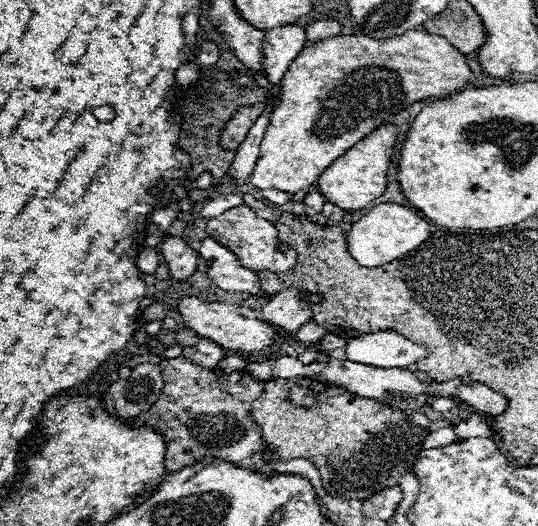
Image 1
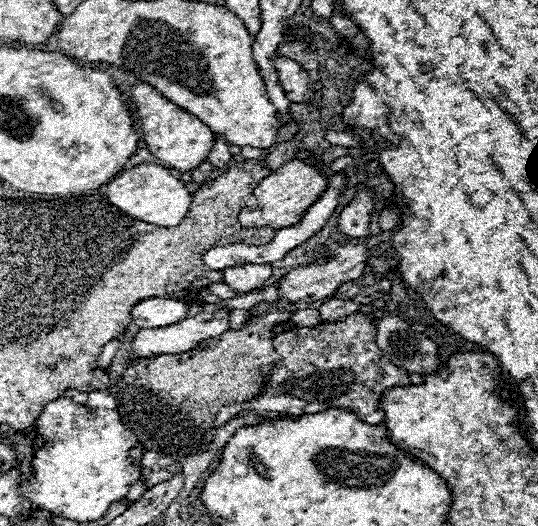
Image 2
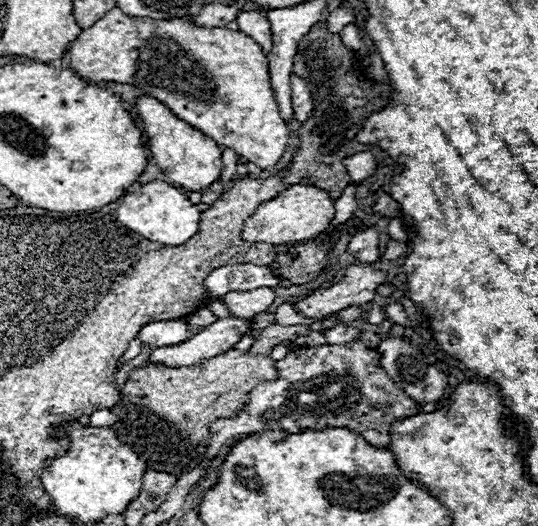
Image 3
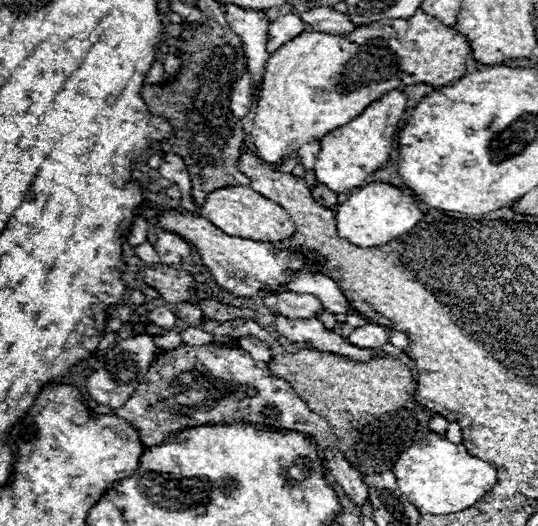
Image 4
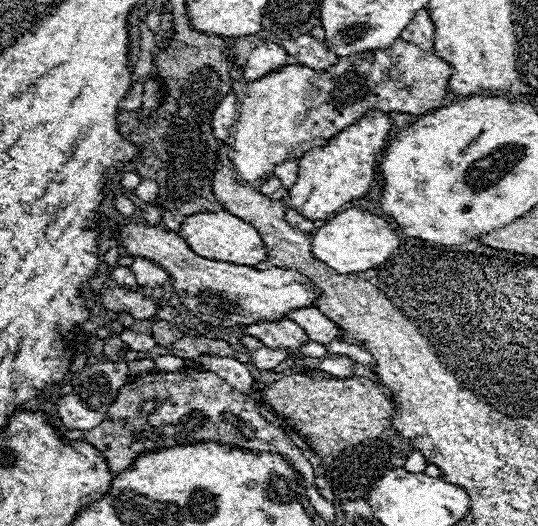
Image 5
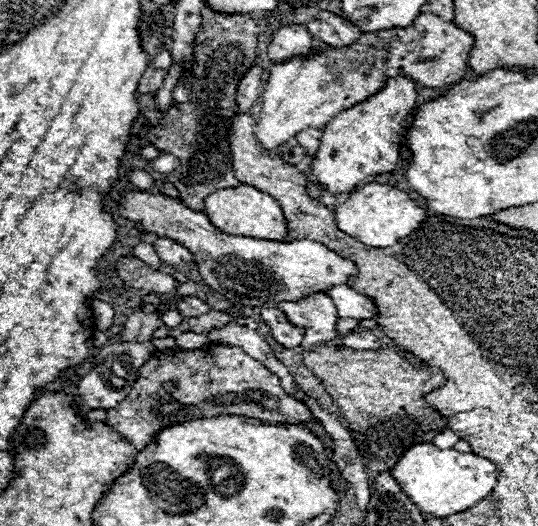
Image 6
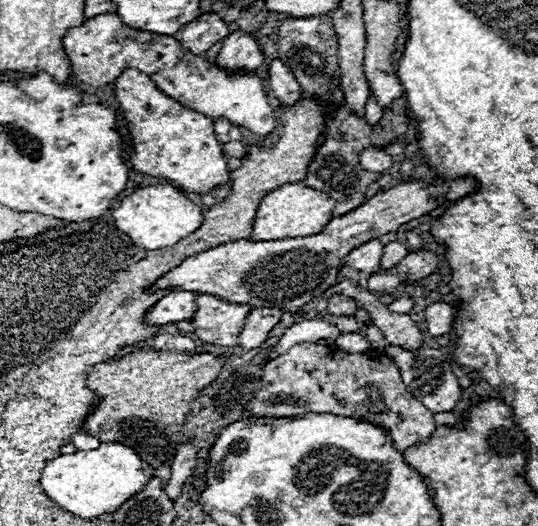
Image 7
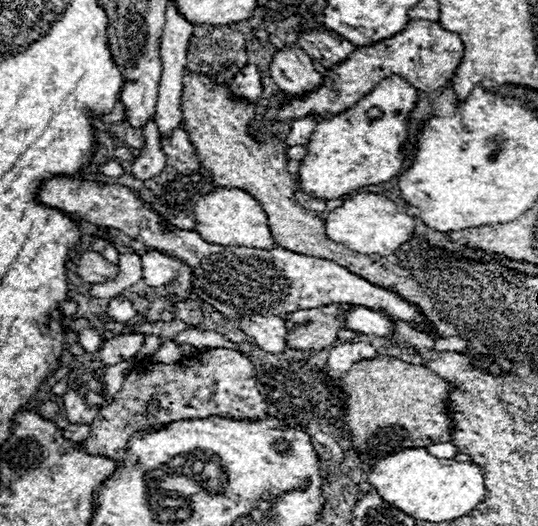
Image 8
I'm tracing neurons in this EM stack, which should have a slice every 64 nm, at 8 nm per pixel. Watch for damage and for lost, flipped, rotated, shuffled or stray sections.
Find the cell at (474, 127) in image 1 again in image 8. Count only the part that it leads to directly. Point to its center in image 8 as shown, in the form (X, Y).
(484, 166)

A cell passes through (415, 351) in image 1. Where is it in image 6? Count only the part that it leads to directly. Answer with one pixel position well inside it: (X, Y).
(356, 341)

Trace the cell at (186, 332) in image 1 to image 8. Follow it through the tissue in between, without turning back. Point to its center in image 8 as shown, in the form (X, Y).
(190, 311)

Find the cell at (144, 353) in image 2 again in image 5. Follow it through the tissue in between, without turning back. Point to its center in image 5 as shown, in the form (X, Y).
(265, 359)

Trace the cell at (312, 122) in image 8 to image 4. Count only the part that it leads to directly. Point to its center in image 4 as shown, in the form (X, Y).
(309, 154)

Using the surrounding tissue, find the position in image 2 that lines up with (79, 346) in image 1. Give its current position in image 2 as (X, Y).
(458, 298)

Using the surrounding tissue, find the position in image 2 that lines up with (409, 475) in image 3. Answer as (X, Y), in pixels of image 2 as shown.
(409, 450)

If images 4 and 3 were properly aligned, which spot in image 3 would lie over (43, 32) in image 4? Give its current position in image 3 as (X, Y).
(494, 32)

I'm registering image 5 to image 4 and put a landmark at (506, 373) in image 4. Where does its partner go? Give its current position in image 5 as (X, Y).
(481, 401)

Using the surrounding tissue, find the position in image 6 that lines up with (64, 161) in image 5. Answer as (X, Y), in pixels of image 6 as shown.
(86, 139)

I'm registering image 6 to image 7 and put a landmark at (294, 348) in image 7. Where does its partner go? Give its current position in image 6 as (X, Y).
(243, 348)

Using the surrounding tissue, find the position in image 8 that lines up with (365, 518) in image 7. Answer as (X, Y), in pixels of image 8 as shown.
(161, 525)

